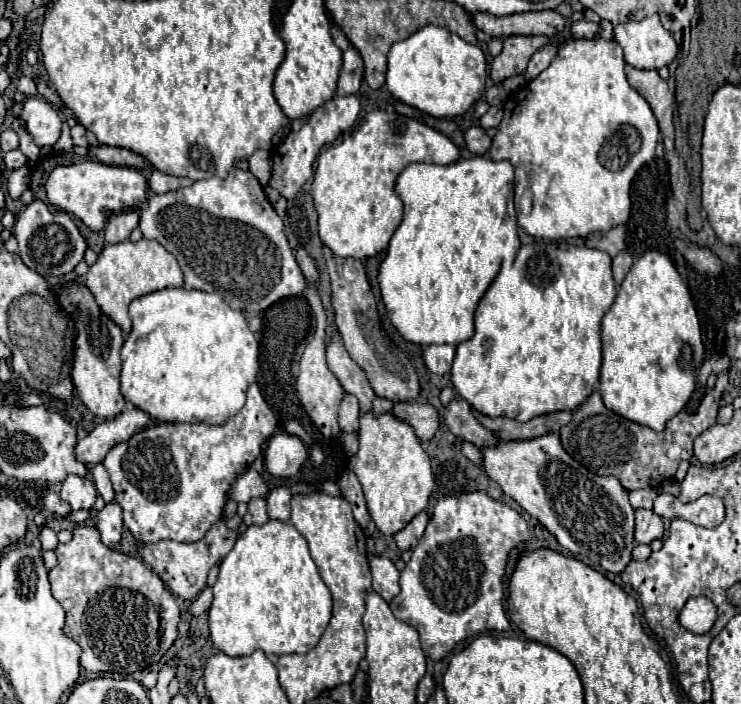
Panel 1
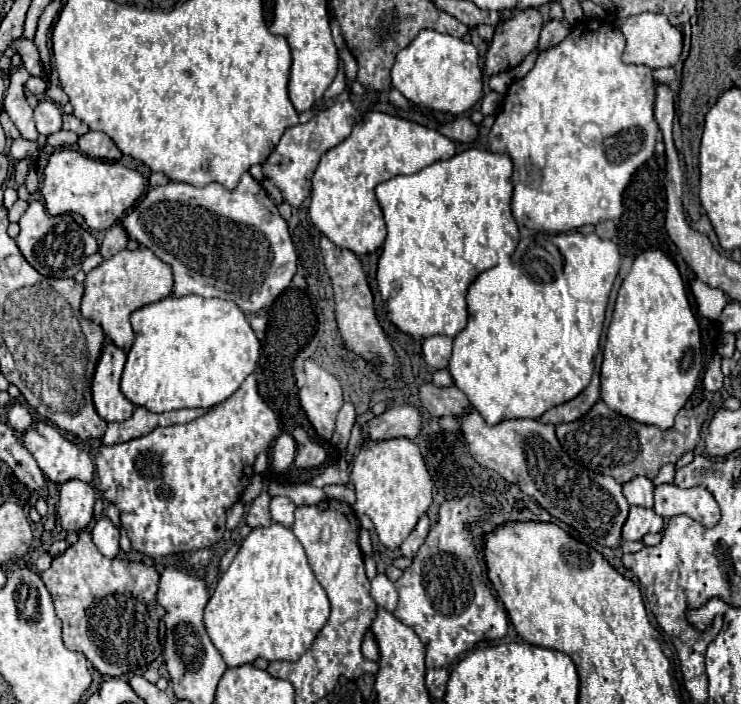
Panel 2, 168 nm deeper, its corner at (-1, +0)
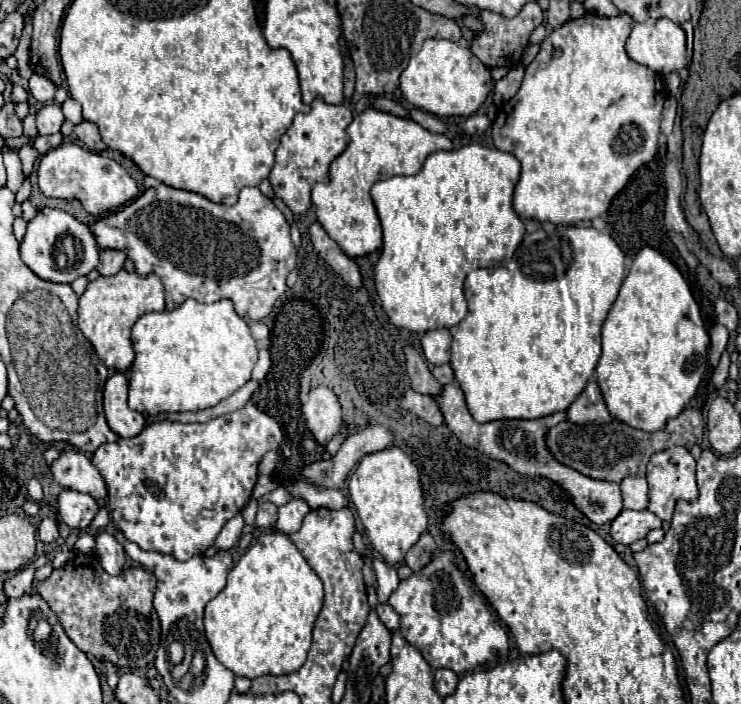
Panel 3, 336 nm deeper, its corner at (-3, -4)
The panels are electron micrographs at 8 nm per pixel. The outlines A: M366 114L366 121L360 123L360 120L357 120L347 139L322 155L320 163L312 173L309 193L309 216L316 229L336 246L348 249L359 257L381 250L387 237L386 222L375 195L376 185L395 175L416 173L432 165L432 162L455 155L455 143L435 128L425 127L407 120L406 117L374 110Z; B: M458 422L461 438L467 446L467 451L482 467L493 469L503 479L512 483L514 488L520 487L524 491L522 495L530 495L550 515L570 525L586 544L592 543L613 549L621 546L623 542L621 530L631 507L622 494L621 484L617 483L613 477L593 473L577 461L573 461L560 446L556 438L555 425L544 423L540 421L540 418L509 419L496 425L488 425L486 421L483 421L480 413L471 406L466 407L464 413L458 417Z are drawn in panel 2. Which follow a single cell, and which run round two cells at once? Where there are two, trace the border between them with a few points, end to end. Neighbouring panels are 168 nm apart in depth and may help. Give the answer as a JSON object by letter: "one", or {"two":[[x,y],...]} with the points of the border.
{"A":"one","B":"one"}

